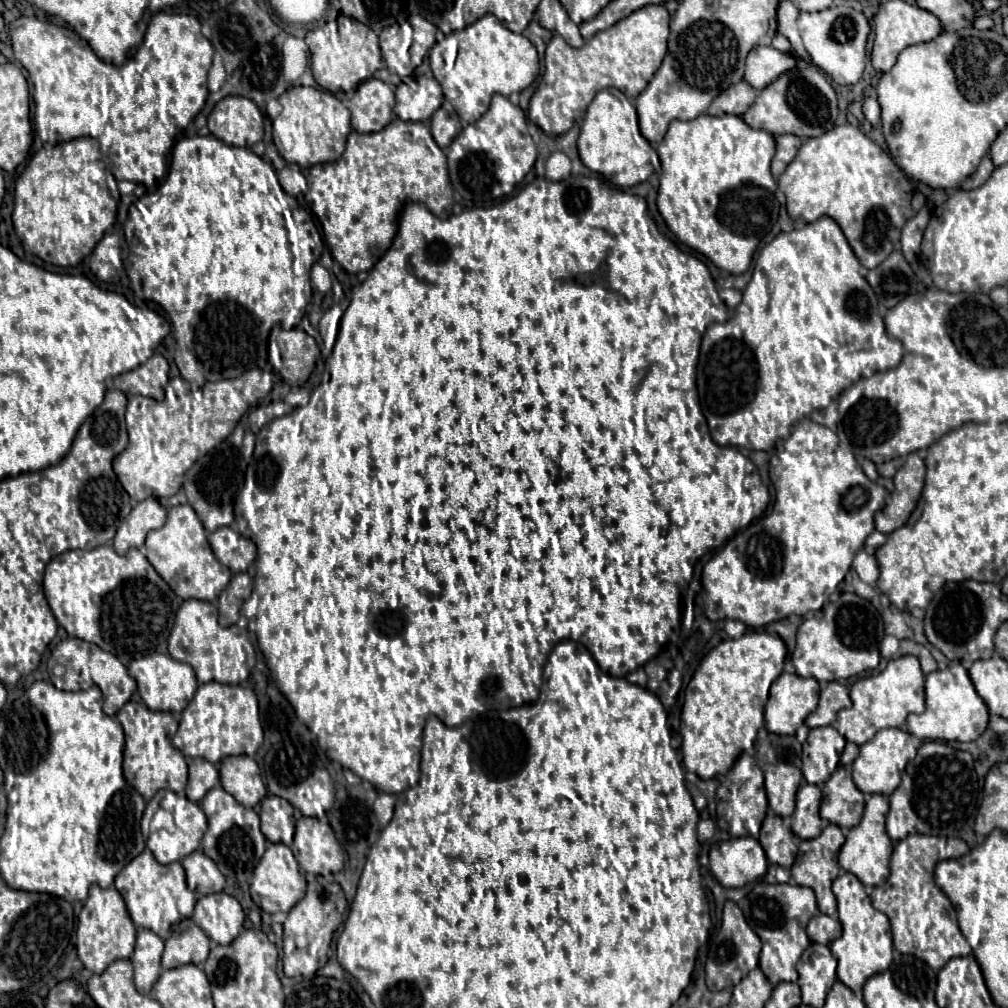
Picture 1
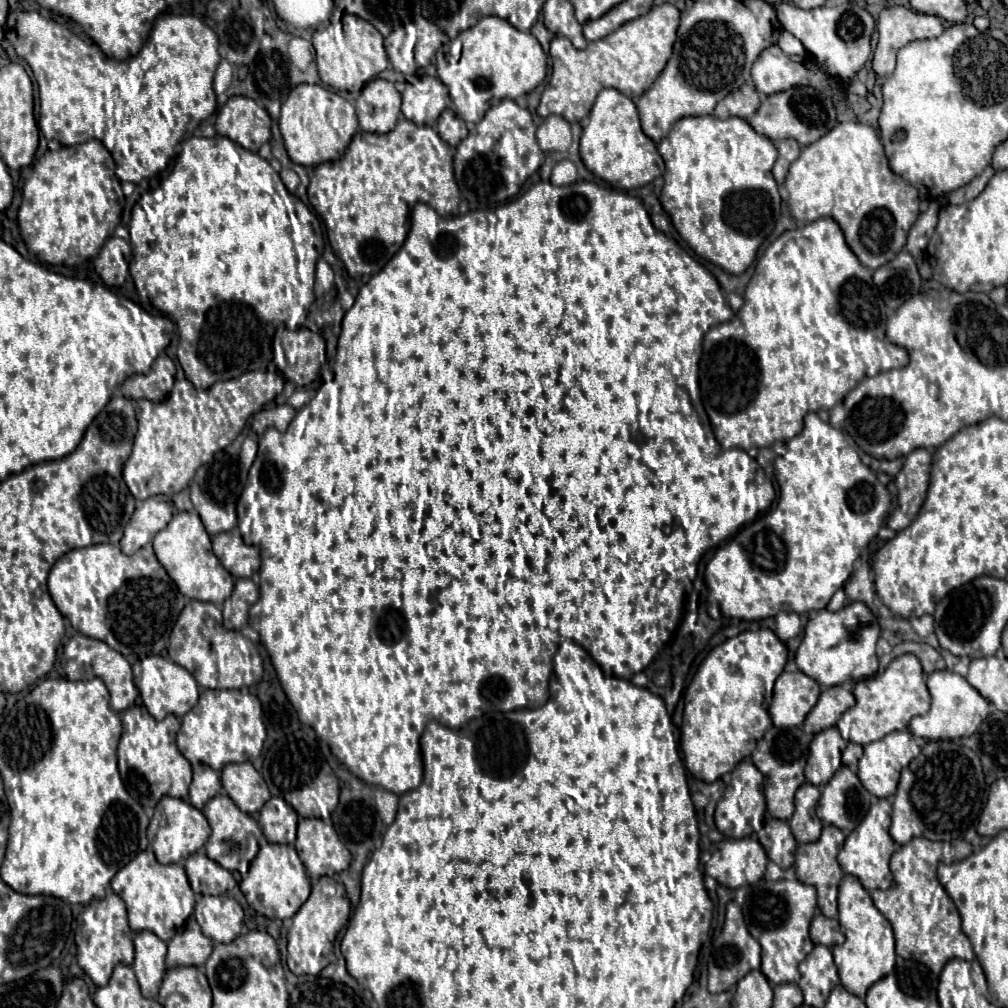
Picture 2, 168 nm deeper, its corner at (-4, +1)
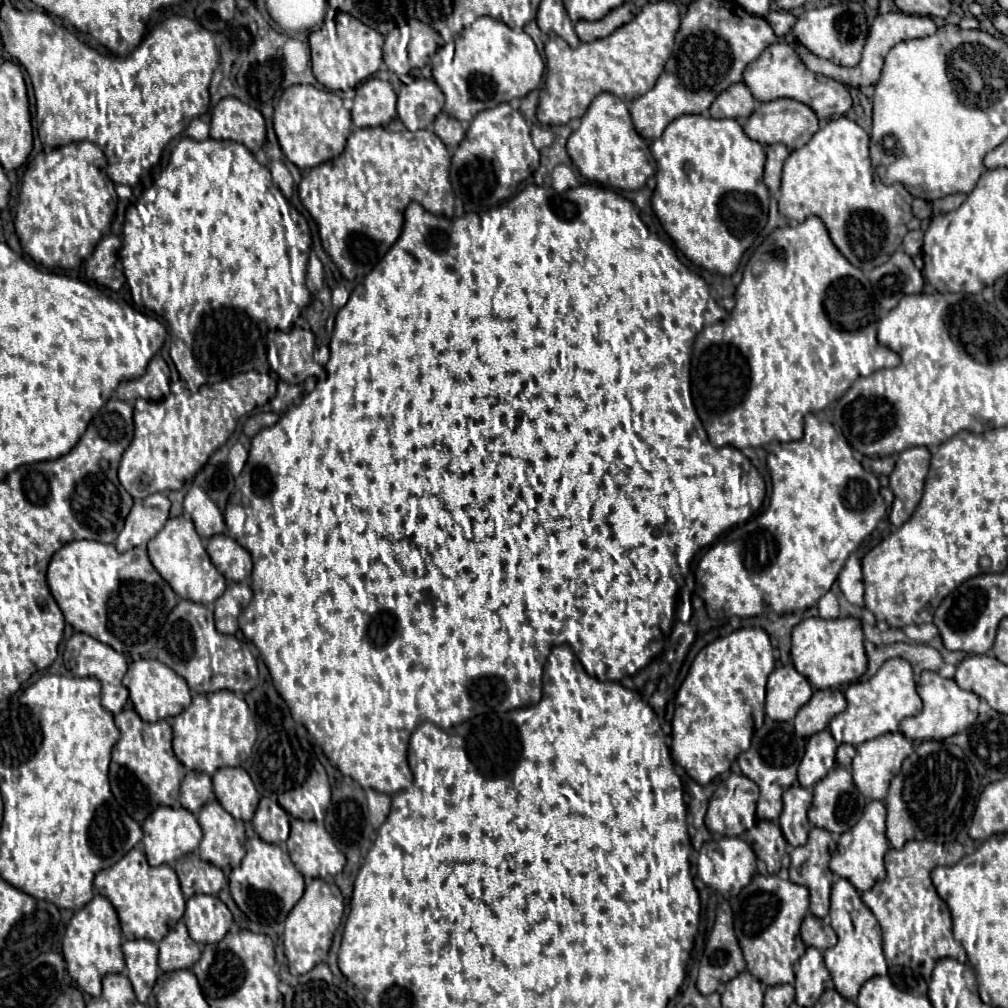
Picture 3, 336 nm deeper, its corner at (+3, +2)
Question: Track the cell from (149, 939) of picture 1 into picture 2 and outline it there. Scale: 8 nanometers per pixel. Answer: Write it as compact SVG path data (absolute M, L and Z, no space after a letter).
M138 932L134 934L134 952L132 970L136 972L142 994L146 998L156 998L166 972L166 944L158 936L152 936L152 932Z

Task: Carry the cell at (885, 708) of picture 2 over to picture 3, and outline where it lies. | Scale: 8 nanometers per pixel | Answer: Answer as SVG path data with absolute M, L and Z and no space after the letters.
M889 659L871 679L851 683L845 689L845 699L847 709L834 717L829 724L830 733L838 744L859 745L879 735L895 733L899 731L901 719L917 715L923 707L921 697L915 689L913 669L909 667L909 663L905 663L905 659Z

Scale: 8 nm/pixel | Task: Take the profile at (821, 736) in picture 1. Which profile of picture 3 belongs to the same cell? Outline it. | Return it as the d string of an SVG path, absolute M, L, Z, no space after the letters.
M827 729L819 731L819 735L809 737L805 757L801 759L797 770L797 780L801 787L809 789L827 775L836 764L837 747L838 744Z

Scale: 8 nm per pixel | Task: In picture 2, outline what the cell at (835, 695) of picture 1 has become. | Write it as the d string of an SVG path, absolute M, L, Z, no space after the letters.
M832 686L822 690L816 708L812 708L812 712L808 712L804 720L804 732L816 734L824 728L836 726L838 718L852 706L854 706L854 694L844 690L842 686Z

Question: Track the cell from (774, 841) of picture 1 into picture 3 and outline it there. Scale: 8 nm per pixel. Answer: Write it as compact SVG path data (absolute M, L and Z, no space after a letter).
M759 821L753 829L747 831L745 841L753 847L757 857L765 861L767 871L777 875L781 869L781 859L787 851L787 841L781 833L781 827L773 821Z

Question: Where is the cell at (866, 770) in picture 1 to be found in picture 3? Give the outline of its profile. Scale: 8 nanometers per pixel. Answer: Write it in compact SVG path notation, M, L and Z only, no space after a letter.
M901 731L887 733L887 735L881 735L877 739L857 745L853 781L857 783L857 789L861 791L861 795L865 795L867 799L885 799L889 791L889 781L897 775L903 759L911 753L913 753L913 743Z

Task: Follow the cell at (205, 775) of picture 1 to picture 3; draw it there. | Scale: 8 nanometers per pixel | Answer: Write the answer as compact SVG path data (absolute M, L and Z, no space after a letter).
M189 771L185 779L181 781L181 805L193 813L197 813L205 803L215 801L213 793L213 783L207 773L199 771Z

